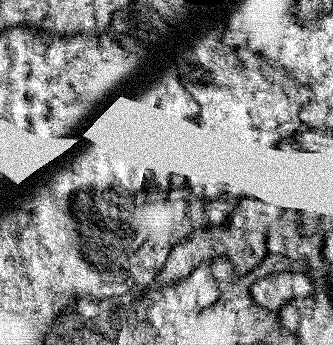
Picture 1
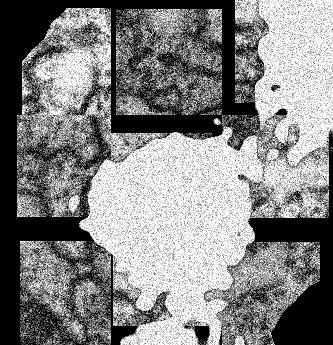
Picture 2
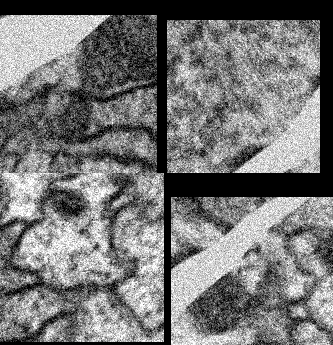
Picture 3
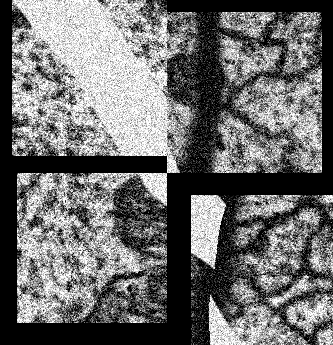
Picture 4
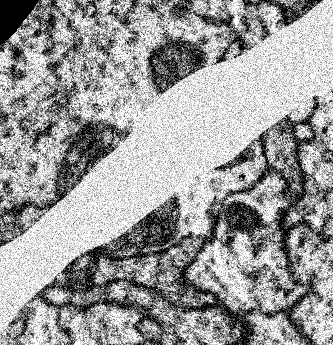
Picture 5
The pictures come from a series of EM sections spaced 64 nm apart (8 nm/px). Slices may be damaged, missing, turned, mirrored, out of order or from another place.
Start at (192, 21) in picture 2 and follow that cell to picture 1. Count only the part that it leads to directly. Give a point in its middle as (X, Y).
(232, 322)

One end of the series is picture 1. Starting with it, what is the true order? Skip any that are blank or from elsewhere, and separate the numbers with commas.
1, 4, 3, 5, 2

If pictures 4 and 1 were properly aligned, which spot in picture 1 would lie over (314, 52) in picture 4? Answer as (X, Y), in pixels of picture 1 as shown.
(327, 1)

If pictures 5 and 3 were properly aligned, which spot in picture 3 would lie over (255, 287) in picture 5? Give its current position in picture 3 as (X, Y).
(74, 268)

